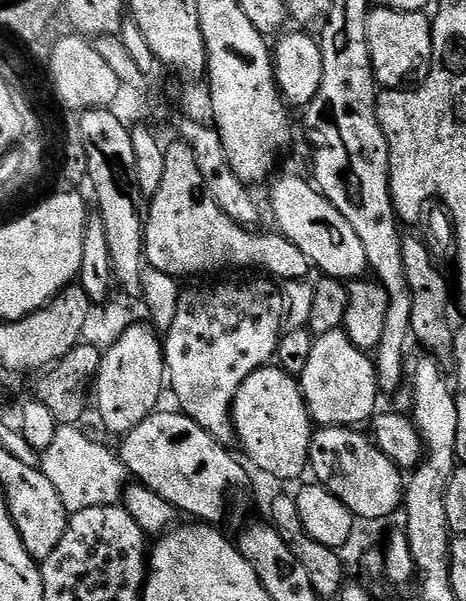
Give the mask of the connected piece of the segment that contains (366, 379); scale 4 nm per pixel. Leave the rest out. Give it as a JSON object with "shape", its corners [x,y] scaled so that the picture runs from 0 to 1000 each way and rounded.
{"shape":[[[738,547],[674,561],[659,609],[642,624],[646,651],[663,681],[663,694],[682,710],[773,710],[811,687],[809,611],[785,584],[770,581],[740,556]]]}

